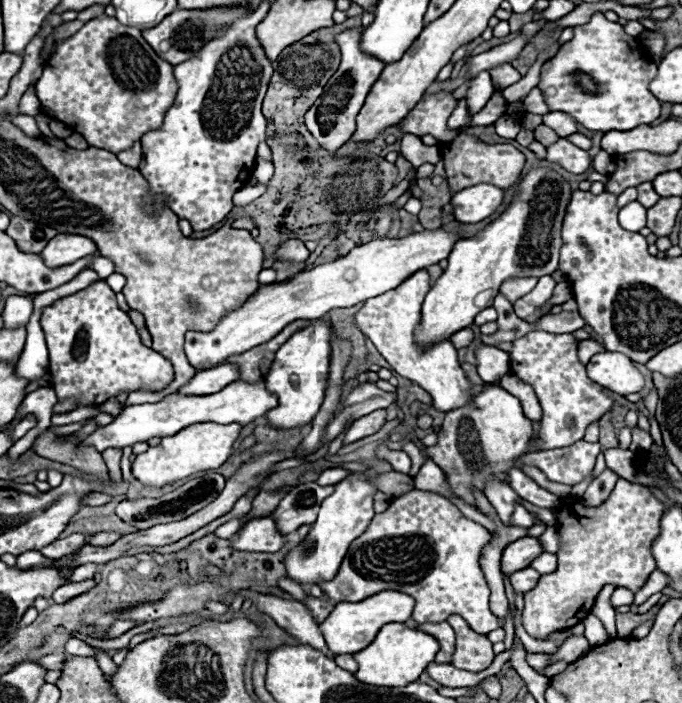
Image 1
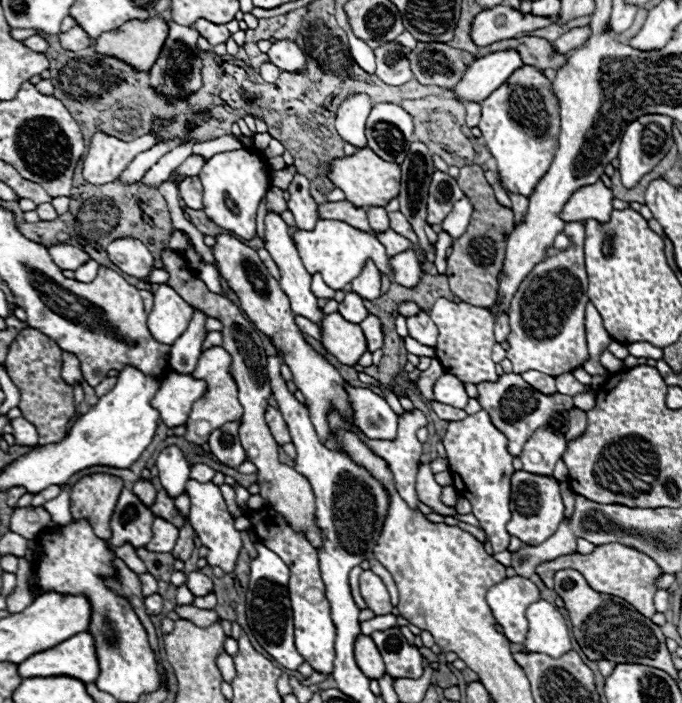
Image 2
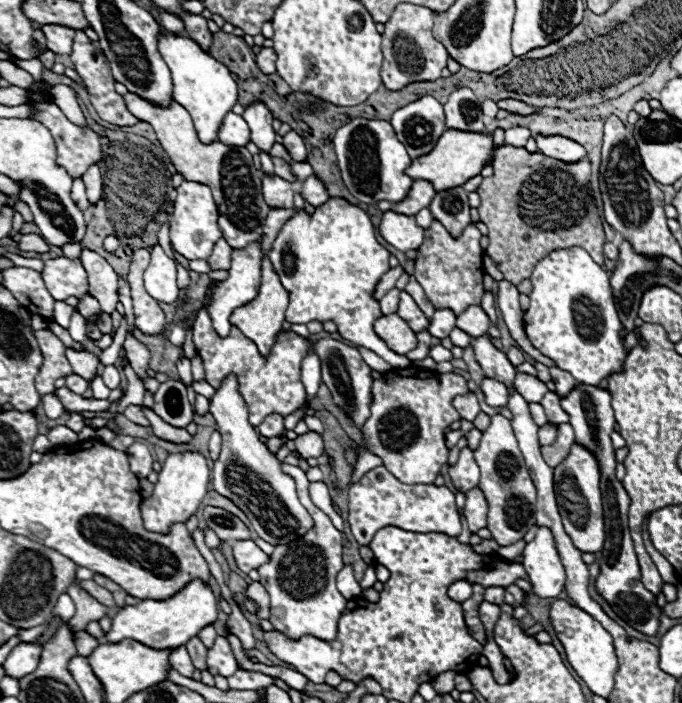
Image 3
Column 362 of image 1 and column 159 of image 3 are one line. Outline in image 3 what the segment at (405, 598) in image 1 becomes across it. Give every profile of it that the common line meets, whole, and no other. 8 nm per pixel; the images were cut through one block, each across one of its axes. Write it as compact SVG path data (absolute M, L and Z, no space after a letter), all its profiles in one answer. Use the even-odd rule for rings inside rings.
M202 580L188 582L180 592L166 600L142 600L136 606L124 606L112 618L112 630L104 636L106 642L138 640L150 648L176 648L184 646L188 638L198 636L198 632L218 620L218 598L212 588Z

